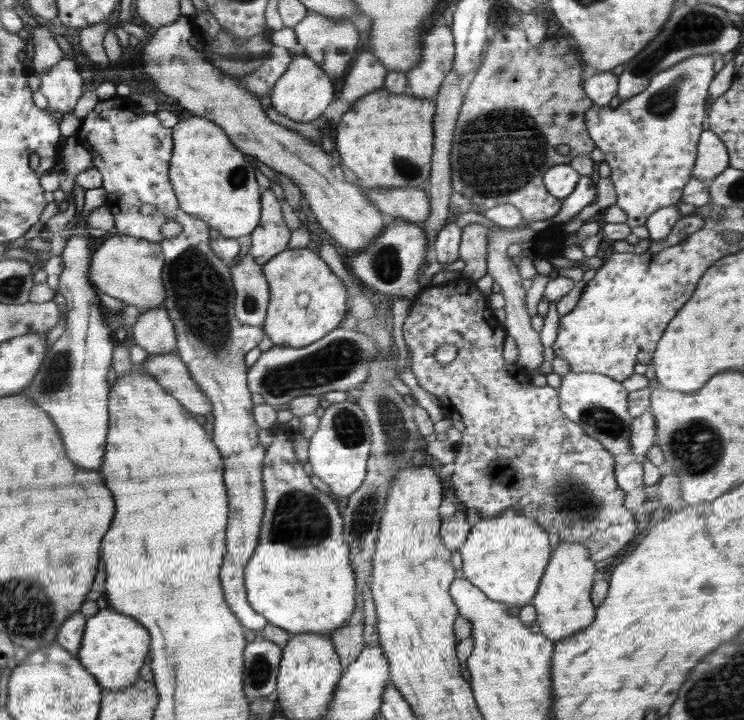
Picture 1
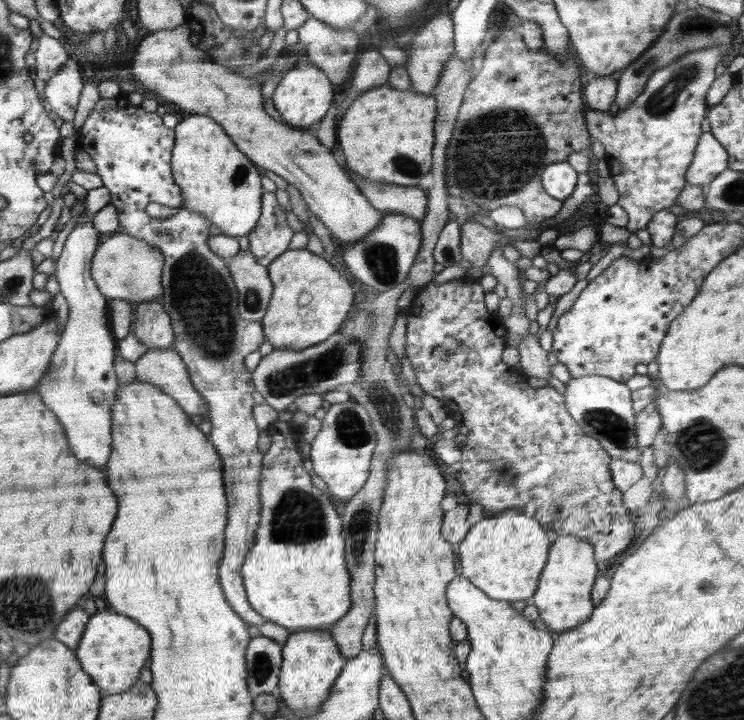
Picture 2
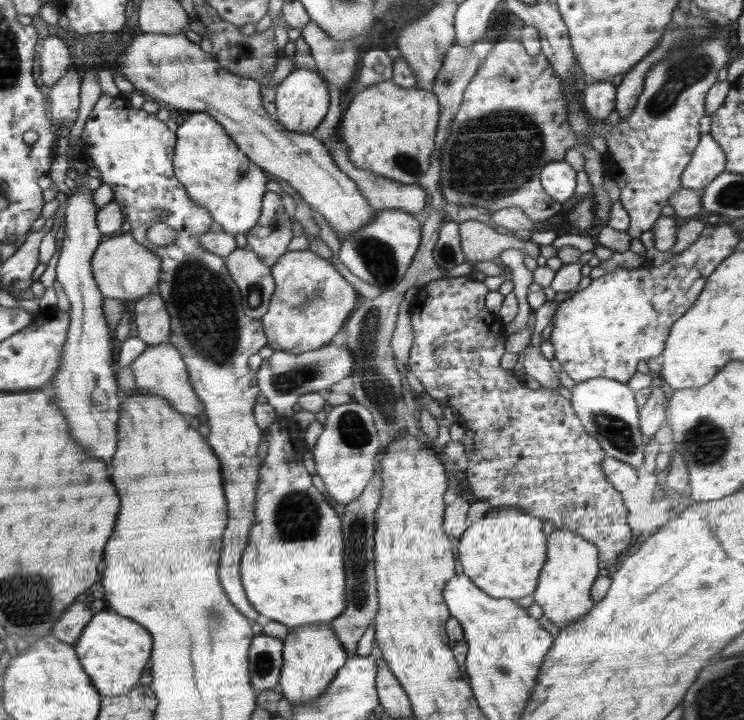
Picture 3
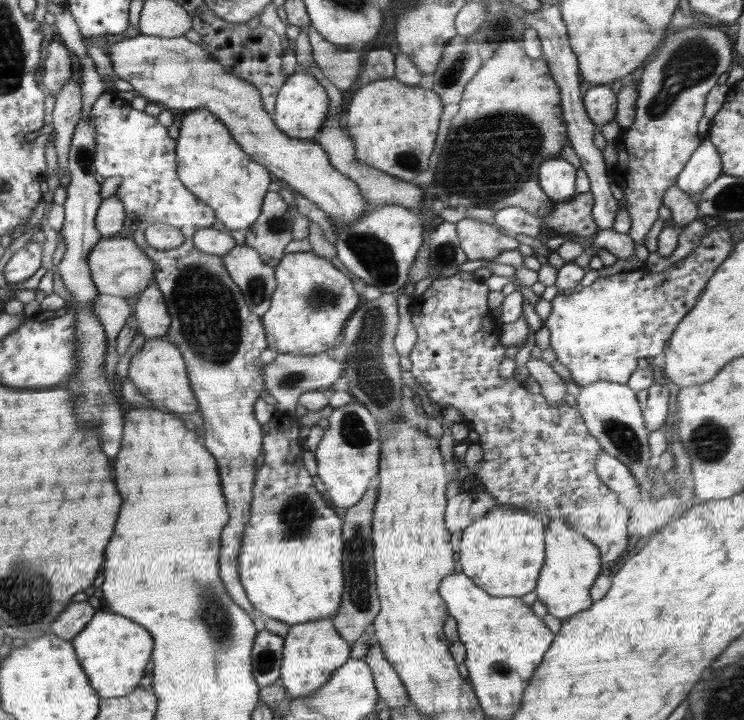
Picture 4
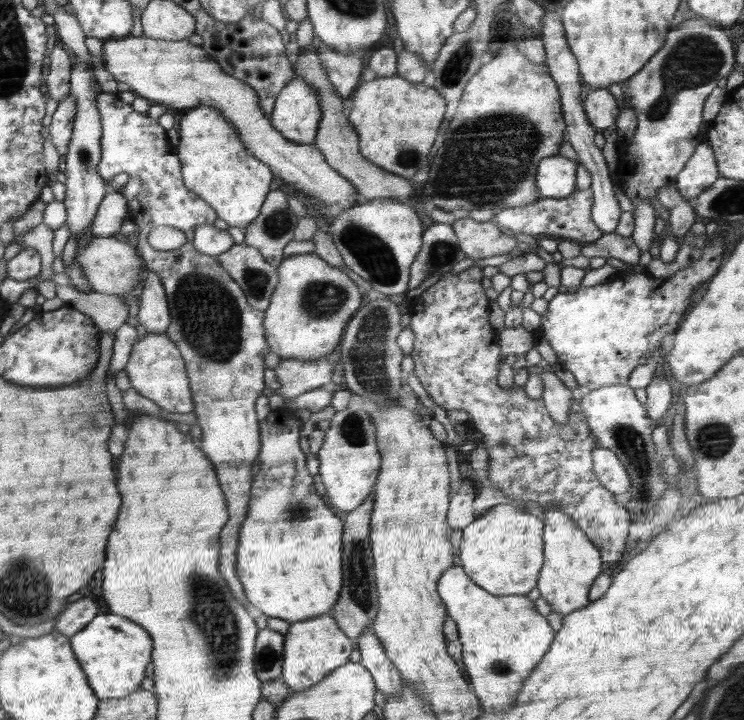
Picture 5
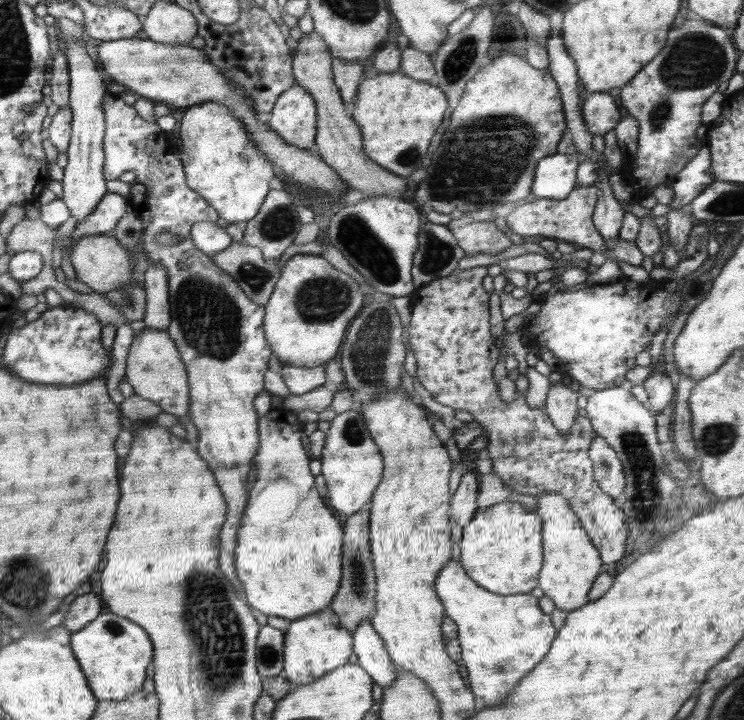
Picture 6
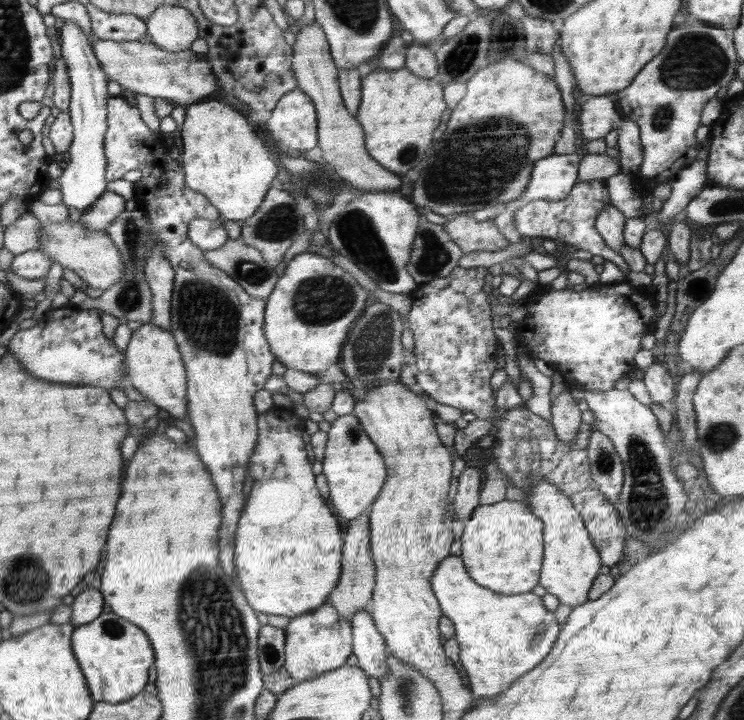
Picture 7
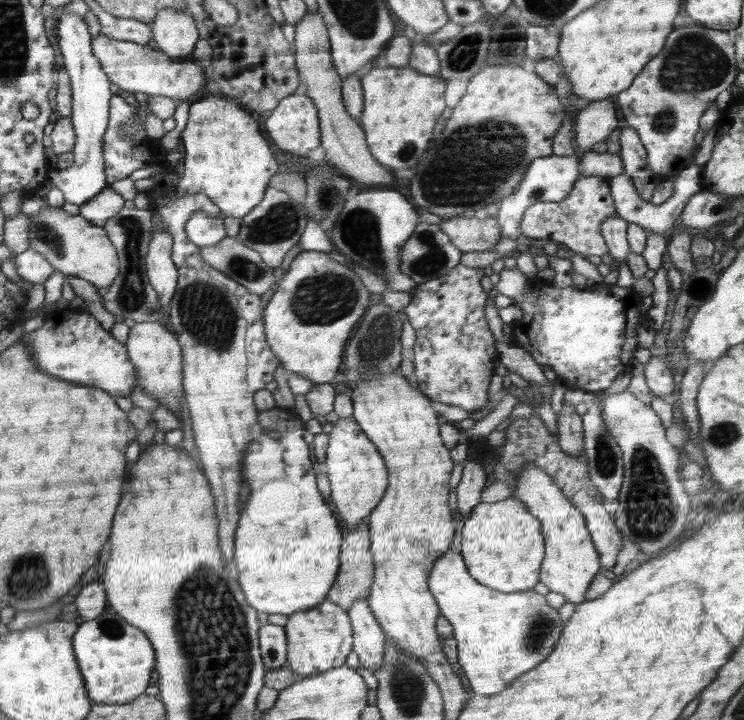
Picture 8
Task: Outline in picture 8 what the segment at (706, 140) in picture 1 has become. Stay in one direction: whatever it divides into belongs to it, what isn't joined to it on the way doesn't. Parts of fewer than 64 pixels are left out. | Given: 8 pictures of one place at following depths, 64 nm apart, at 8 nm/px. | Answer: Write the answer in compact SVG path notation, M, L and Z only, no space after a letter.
M692 164L687 166L686 169L681 170L673 179L674 181L674 192L672 196L656 206L651 206L650 203L643 201L638 193L635 191L632 179L626 174L622 173L618 176L611 178L611 195L615 199L615 206L617 208L617 215L620 218L626 220L626 222L633 222L638 226L646 229L647 232L654 234L667 235L672 231L674 226L674 220L681 215L682 209L686 206L688 199L697 192L703 190L701 187L703 167L700 165Z

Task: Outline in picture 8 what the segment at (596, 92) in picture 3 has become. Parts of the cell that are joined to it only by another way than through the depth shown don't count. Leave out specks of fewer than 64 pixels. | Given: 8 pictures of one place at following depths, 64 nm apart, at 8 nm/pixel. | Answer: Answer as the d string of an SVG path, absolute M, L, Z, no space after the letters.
M609 98L592 100L576 118L575 140L577 154L592 151L592 146L606 140L618 124L614 104Z

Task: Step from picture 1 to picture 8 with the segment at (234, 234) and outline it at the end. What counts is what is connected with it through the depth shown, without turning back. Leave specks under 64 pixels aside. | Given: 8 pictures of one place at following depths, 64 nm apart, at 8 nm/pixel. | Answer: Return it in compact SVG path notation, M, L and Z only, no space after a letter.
M208 93L190 105L188 124L181 134L181 140L185 150L184 173L173 196L180 198L185 194L202 193L208 195L226 216L243 219L251 214L255 206L263 200L264 193L269 187L268 182L278 170L272 150L258 130L258 122L238 104L228 102L222 96L212 96Z

